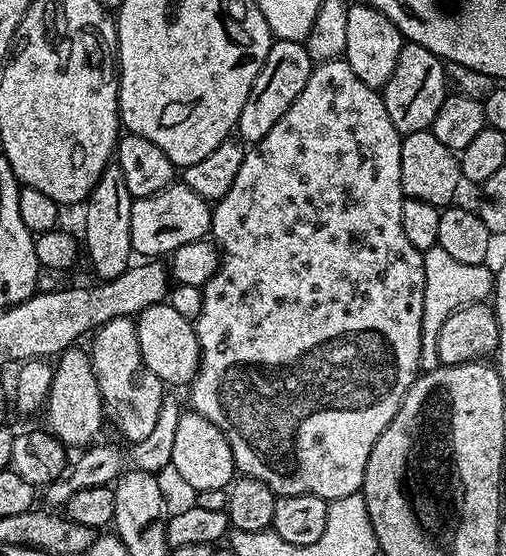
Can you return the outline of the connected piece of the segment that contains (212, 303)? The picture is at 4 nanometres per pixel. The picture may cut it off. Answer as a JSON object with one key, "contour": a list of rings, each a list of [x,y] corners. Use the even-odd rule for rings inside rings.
{"contour":[[[336,59],[333,61],[321,61],[318,62],[312,68],[309,75],[309,83],[305,83],[305,88],[301,91],[301,95],[297,95],[297,99],[293,99],[293,107],[289,107],[289,111],[285,111],[285,115],[281,115],[281,119],[277,119],[276,125],[274,125],[269,131],[269,135],[265,135],[265,139],[254,142],[244,152],[243,162],[241,163],[241,171],[237,171],[237,179],[233,179],[233,187],[229,187],[229,192],[222,197],[221,200],[214,202],[211,211],[211,228],[213,230],[214,240],[217,242],[219,252],[221,254],[219,259],[219,266],[217,271],[208,279],[206,285],[202,286],[203,302],[201,303],[201,315],[195,318],[193,324],[195,327],[195,334],[197,335],[197,343],[199,344],[199,369],[195,372],[195,377],[191,380],[189,386],[189,392],[191,392],[191,405],[190,408],[194,412],[199,413],[205,419],[209,419],[209,423],[213,423],[213,427],[220,429],[225,435],[225,439],[229,439],[229,447],[235,453],[235,467],[236,470],[244,477],[252,477],[253,479],[261,479],[267,484],[271,490],[279,497],[288,497],[289,495],[317,495],[321,500],[328,503],[341,499],[345,495],[353,495],[360,492],[363,487],[363,476],[365,475],[365,467],[369,463],[369,455],[373,451],[373,447],[377,443],[377,439],[381,439],[381,435],[385,431],[385,427],[389,427],[389,423],[393,419],[393,415],[397,415],[397,411],[401,407],[401,403],[405,399],[405,395],[409,391],[409,387],[415,382],[415,378],[420,376],[421,370],[419,368],[419,356],[421,355],[421,319],[422,319],[422,295],[423,284],[425,283],[425,267],[423,266],[423,254],[417,248],[413,247],[413,243],[409,243],[409,239],[405,239],[405,231],[401,228],[401,207],[405,200],[403,195],[403,188],[401,187],[401,143],[403,137],[400,136],[397,127],[393,125],[391,119],[389,119],[389,112],[386,111],[385,103],[381,96],[380,90],[371,89],[365,83],[361,83],[361,79],[357,79],[357,75],[353,75],[353,67],[349,67],[349,63],[345,59]],[[307,263],[345,263],[345,267],[337,267],[333,271],[339,271],[339,269],[349,269],[353,273],[357,273],[355,277],[359,277],[359,273],[369,273],[373,271],[381,271],[381,277],[385,279],[383,281],[383,291],[381,291],[381,303],[377,303],[377,309],[373,307],[373,323],[371,321],[365,321],[365,323],[351,323],[349,327],[345,327],[345,333],[347,335],[319,335],[319,321],[321,317],[331,317],[331,319],[343,319],[345,315],[333,315],[335,309],[341,307],[341,303],[345,303],[347,299],[347,289],[341,289],[341,291],[335,291],[331,293],[331,281],[329,277],[335,277],[333,271],[329,271],[327,267],[317,267],[317,273],[315,273],[315,267],[307,271]],[[313,277],[321,277],[319,279],[319,293],[315,295],[313,293]]]}

